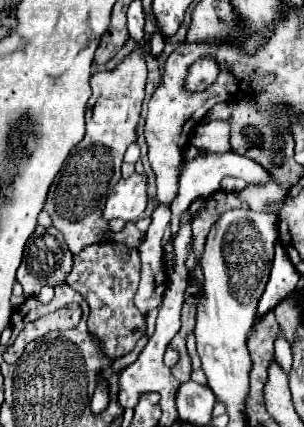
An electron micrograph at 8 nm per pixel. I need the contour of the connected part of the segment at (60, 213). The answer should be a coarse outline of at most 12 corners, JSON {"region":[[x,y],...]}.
{"region":[[148,45],[90,79],[84,139],[44,209],[72,253],[102,243],[138,141]]}

